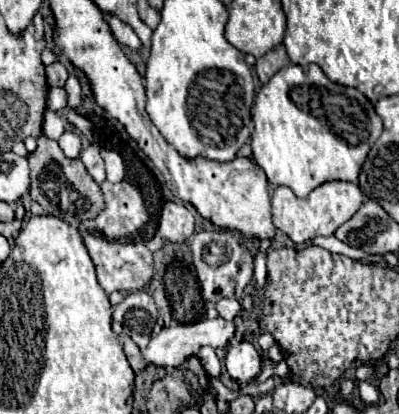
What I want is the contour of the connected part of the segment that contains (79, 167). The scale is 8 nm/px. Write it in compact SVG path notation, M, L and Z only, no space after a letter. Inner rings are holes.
M44 133L38 137L38 147L34 153L28 155L30 161L30 197L32 201L40 203L48 215L60 217L72 227L76 227L84 219L96 217L100 209L104 207L104 197L100 193L100 187L92 177L88 177L88 171L84 169L84 163L80 159L68 159L64 157L62 149L58 147L58 141L48 139Z

